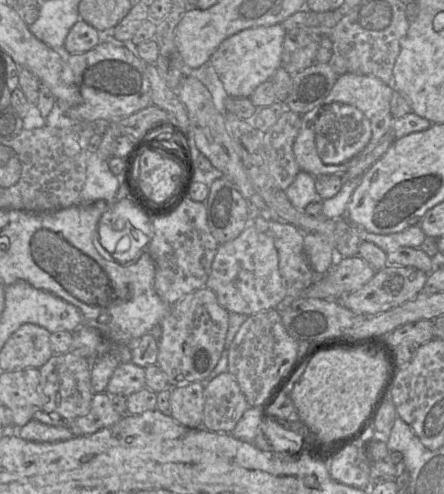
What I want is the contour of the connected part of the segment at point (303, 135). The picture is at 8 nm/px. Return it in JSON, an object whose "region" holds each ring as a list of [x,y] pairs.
{"region":[[[318,105],[301,115],[301,128],[293,143],[293,153],[300,171],[314,177],[337,174],[342,176],[350,168],[350,163],[325,164],[319,157],[315,144],[315,121],[320,115]]]}

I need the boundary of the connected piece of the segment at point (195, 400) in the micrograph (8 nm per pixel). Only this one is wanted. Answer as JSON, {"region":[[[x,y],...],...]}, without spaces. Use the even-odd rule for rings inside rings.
{"region":[[[193,382],[171,387],[171,417],[188,428],[202,428],[204,411],[204,384]]]}

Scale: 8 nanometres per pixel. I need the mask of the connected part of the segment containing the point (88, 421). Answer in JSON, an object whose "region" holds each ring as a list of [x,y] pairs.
{"region":[[[94,393],[89,413],[76,418],[69,429],[75,437],[91,435],[103,428],[115,425],[122,417],[114,410],[108,393]]]}

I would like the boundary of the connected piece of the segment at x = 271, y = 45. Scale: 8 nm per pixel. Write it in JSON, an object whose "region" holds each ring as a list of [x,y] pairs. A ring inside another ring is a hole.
{"region":[[[281,24],[243,29],[225,40],[212,53],[209,62],[225,92],[235,98],[250,97],[258,85],[271,79],[281,67],[282,44],[286,30]]]}

